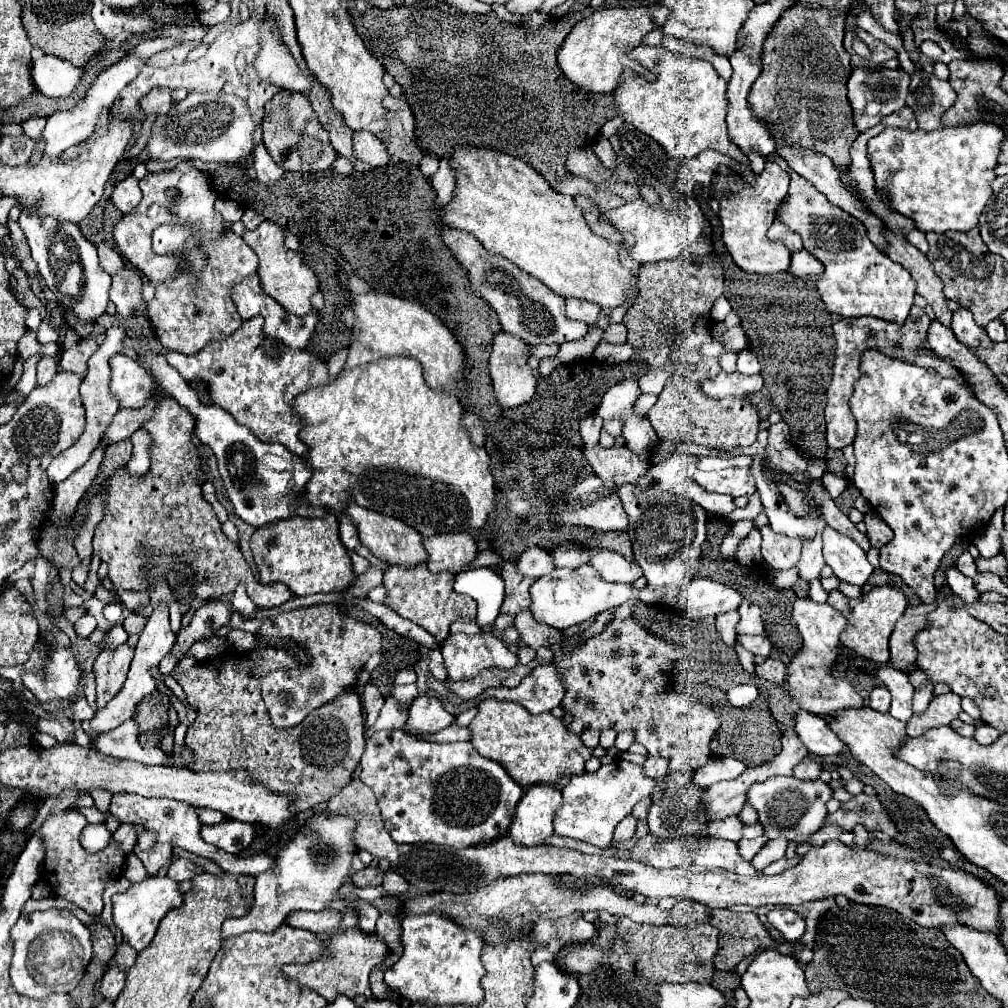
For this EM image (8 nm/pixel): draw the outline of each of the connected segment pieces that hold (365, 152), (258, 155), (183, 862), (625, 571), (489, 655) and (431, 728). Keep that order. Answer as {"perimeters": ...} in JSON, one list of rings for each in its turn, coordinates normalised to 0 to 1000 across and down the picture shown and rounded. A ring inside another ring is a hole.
{"perimeters":[[[[352,131],[350,149],[352,149],[352,155],[358,161],[366,163],[368,167],[380,167],[388,159],[382,149],[382,143],[378,139],[374,139],[374,135],[370,135],[368,131]]],[[[255,143],[251,147],[251,165],[255,169],[255,179],[263,181],[263,183],[271,183],[275,179],[279,179],[281,171],[279,165],[267,155],[267,151],[261,147],[261,143]]],[[[174,851],[172,857],[168,859],[166,869],[172,871],[174,875],[182,875],[182,873],[191,873],[195,867],[201,867],[201,861],[191,857],[186,851]]],[[[586,546],[584,548],[584,562],[592,565],[592,569],[602,577],[618,577],[628,579],[632,573],[638,571],[636,563],[630,558],[622,558],[616,550],[606,546]]],[[[445,629],[443,635],[438,639],[438,649],[439,649],[439,655],[441,655],[441,665],[443,665],[443,673],[449,675],[449,677],[455,677],[455,675],[465,675],[469,671],[473,671],[477,665],[481,663],[499,663],[499,665],[505,665],[509,661],[513,661],[513,649],[507,647],[503,643],[503,639],[491,631],[491,629],[471,629],[471,631],[465,631],[465,629]]],[[[414,690],[406,702],[406,712],[402,718],[402,726],[408,730],[424,730],[443,722],[451,714],[439,698],[432,690]]]]}

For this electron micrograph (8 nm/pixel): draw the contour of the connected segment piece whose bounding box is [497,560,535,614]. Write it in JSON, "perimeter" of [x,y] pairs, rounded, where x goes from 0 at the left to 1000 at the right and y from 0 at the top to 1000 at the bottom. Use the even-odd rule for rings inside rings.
{"perimeter":[[[501,556],[493,562],[493,565],[501,575],[501,595],[497,601],[497,609],[513,609],[515,605],[525,603],[525,583],[531,575],[515,569],[511,558]]]}

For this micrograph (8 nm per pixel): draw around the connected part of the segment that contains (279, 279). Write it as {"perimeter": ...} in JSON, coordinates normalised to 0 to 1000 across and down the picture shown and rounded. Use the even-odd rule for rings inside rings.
{"perimeter":[[[263,218],[253,228],[243,228],[241,238],[257,254],[255,272],[259,276],[261,290],[267,292],[269,296],[273,296],[285,310],[289,310],[293,313],[303,313],[303,312],[311,310],[309,294],[313,290],[316,290],[316,278],[311,272],[311,268],[307,268],[293,250],[283,246],[281,228],[275,222]]]}

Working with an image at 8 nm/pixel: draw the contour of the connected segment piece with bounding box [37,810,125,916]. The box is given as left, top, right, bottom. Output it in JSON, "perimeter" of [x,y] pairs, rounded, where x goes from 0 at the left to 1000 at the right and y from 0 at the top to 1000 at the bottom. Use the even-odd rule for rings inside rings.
{"perimeter":[[[64,804],[59,808],[51,808],[43,819],[37,823],[41,825],[47,847],[45,847],[45,871],[53,879],[53,885],[70,897],[82,901],[90,909],[98,909],[102,903],[102,883],[108,873],[116,871],[124,859],[124,847],[118,837],[110,831],[110,835],[100,845],[88,845],[80,839],[80,825],[88,819],[86,812],[76,804]]]}

